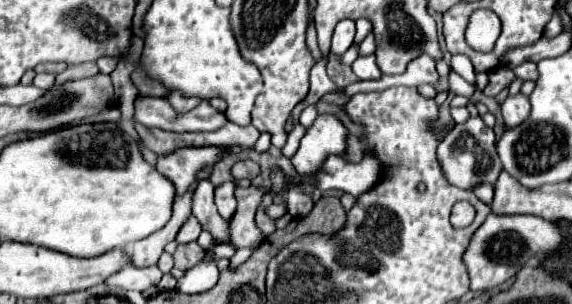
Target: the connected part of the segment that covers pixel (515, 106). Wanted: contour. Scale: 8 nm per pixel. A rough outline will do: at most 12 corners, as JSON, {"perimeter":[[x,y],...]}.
{"perimeter":[[509,96],[501,104],[503,122],[515,128],[531,114],[529,98]]}

